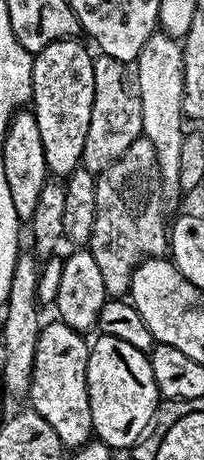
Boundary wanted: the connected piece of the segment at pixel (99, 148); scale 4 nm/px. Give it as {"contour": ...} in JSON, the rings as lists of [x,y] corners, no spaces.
{"contour":[[[101,53],[93,56],[95,67],[95,97],[92,100],[92,115],[85,138],[81,166],[87,167],[94,176],[99,175],[124,153],[132,141],[143,138],[142,102],[138,96],[135,80],[128,72],[127,64]]]}

